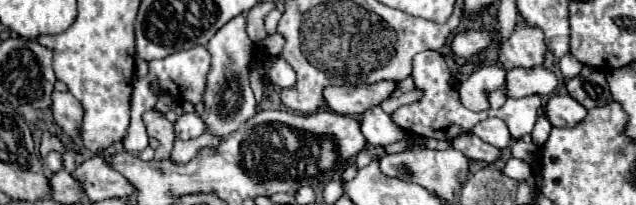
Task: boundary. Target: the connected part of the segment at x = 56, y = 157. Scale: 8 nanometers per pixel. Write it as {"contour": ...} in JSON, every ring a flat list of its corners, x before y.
{"contour":[[49,152,45,158,45,166,49,169,50,174,63,170,63,154,61,152]]}

